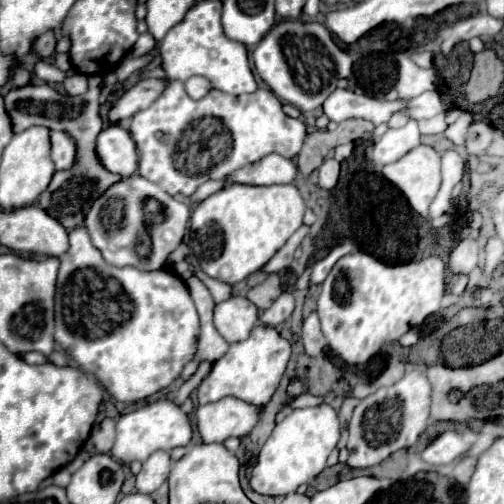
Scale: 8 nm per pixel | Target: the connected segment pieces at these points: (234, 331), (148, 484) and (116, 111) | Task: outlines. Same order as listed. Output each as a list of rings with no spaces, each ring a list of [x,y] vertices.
[[[230,297],[214,309],[214,327],[228,343],[248,339],[252,327],[258,323],[258,307],[246,297]]]
[[[156,451],[148,461],[144,461],[142,471],[136,475],[136,489],[146,495],[154,493],[168,479],[170,467],[170,455],[166,451]]]
[[[150,77],[150,79],[142,79],[136,85],[128,87],[126,91],[120,93],[120,99],[112,107],[110,121],[122,121],[122,119],[128,119],[128,117],[136,115],[138,111],[146,109],[150,103],[154,103],[162,95],[162,91],[164,91],[164,87],[168,87],[168,83],[170,83],[170,79]]]

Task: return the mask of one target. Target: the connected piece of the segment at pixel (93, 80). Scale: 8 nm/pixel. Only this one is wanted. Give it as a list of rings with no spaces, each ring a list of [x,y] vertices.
[[[88,75],[90,87],[80,97],[70,97],[58,93],[48,83],[42,85],[28,85],[22,89],[12,89],[6,95],[6,111],[12,117],[14,131],[24,131],[32,125],[44,125],[54,131],[64,131],[76,143],[76,163],[68,171],[56,171],[48,189],[40,195],[40,207],[48,211],[56,221],[60,221],[68,231],[82,225],[82,219],[88,213],[88,207],[108,189],[112,183],[118,183],[122,177],[112,175],[100,167],[100,159],[96,159],[96,135],[102,131],[102,117],[100,117],[100,75]]]

